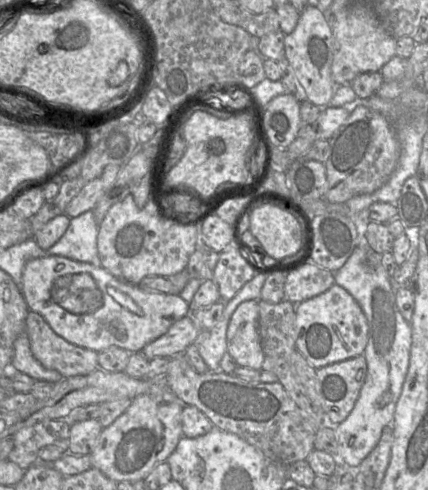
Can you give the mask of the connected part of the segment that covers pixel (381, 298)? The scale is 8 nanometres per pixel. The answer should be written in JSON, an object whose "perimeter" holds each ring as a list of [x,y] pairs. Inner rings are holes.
{"perimeter":[[[356,247],[344,265],[334,272],[335,283],[354,297],[368,322],[368,341],[363,353],[368,368],[366,379],[352,411],[334,429],[338,453],[354,467],[359,466],[377,445],[384,427],[393,425],[395,408],[410,364],[412,326],[398,310],[390,279],[391,275],[382,264],[367,264],[366,247]]]}

